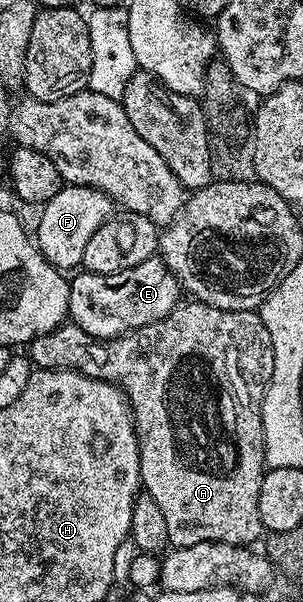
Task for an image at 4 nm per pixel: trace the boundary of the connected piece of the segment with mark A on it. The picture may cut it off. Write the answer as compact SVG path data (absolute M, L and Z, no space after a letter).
M198 302L180 303L169 315L160 320L149 322L140 328L133 328L124 336L113 336L110 340L98 340L96 336L85 334L81 326L64 322L49 334L36 335L30 341L29 360L36 369L66 368L80 372L83 376L107 380L115 384L131 405L131 417L135 419L135 433L139 435L139 479L142 487L161 506L161 515L165 518L165 530L169 530L168 545L171 548L197 546L197 542L225 542L240 546L254 545L254 540L264 535L265 529L261 522L261 510L257 510L257 498L261 494L261 482L265 471L265 434L261 422L261 406L267 383L271 376L276 375L273 366L273 342L269 342L269 330L265 330L265 322L259 317L258 311L242 312L241 310L217 310L217 306Z

